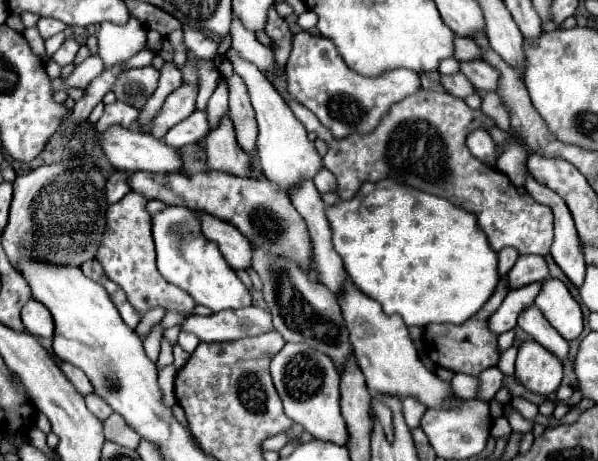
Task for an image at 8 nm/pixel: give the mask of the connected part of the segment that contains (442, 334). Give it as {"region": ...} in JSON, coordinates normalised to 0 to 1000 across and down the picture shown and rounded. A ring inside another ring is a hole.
{"region":[[[836,607],[823,646],[806,664],[806,672],[796,685],[789,685],[776,703],[766,703],[766,707],[763,703],[716,703],[709,711],[709,742],[712,742],[712,759],[716,759],[719,781],[739,798],[749,798],[759,807],[776,807],[776,811],[793,811],[793,816],[799,816],[806,803],[813,803],[819,794],[829,794],[833,777],[836,777],[829,725],[823,725],[816,716],[813,698],[833,672],[833,664],[846,646],[846,638],[849,638],[849,625]]]}

